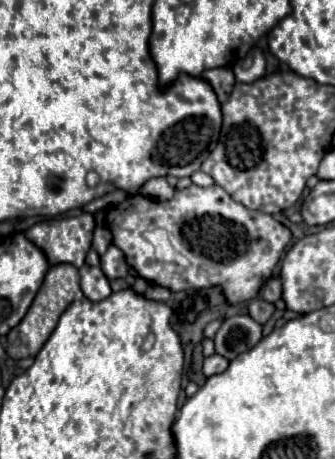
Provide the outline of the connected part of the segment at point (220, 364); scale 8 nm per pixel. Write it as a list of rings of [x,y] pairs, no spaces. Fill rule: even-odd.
[[[213,354],[213,356],[207,356],[207,358],[205,358],[205,364],[203,364],[203,372],[205,372],[205,376],[213,376],[213,374],[219,374],[219,372],[225,372],[225,370],[227,370],[227,364],[229,364],[229,360],[227,360],[225,356]]]

